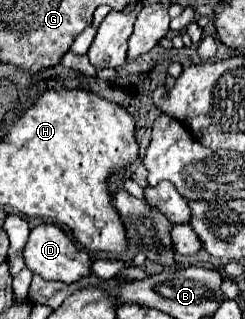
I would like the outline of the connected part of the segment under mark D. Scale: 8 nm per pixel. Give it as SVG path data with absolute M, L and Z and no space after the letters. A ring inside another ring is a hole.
M40 224L30 232L28 244L24 248L24 258L26 258L26 266L34 274L40 274L44 280L60 280L66 284L90 276L90 266L92 266L92 258L88 256L88 252L76 248L76 244L72 244L66 232L56 224Z

